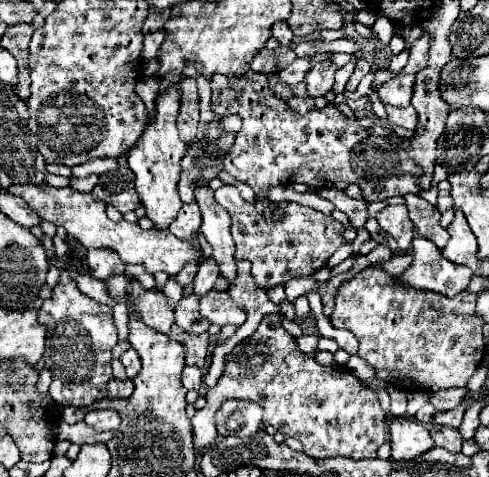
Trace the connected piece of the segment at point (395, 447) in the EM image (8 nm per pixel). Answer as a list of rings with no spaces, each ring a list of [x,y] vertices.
[[[394,418],[390,424],[390,442],[394,460],[412,460],[434,446],[424,424],[410,418]]]

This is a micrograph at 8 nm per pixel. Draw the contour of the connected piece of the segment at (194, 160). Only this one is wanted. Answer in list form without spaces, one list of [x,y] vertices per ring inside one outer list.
[[[216,118],[208,124],[206,138],[188,146],[188,152],[182,158],[182,174],[178,182],[180,200],[184,204],[196,202],[196,188],[208,188],[208,182],[218,176],[222,170],[222,158],[226,158],[226,150],[234,146],[234,138],[236,134],[224,130],[222,118]]]

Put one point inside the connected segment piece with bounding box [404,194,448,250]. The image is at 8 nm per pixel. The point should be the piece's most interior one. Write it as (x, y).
(424, 217)

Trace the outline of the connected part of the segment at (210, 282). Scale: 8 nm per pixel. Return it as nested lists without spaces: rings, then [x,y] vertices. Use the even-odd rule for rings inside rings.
[[[202,258],[202,266],[198,268],[198,274],[192,282],[194,284],[194,294],[198,294],[198,296],[208,294],[214,288],[218,276],[220,276],[220,272],[218,272],[216,262],[212,258]]]

